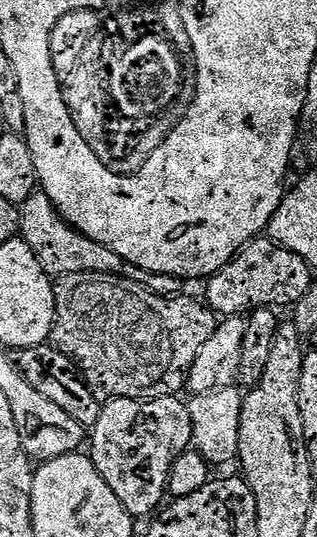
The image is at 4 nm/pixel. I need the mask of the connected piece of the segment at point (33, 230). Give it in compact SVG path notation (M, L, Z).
M41 190L34 191L31 197L19 208L19 230L21 239L33 250L33 254L37 254L37 262L41 262L47 275L52 278L58 278L65 274L77 274L78 272L96 272L97 274L113 274L125 278L129 282L137 282L137 286L147 288L158 296L174 298L184 291L184 281L178 280L176 276L162 276L141 270L137 266L125 262L125 258L121 258L121 254L113 254L113 250L109 250L109 246L101 246L101 242L93 242L93 238L81 234L77 229L66 224L58 210L53 206L51 199Z

